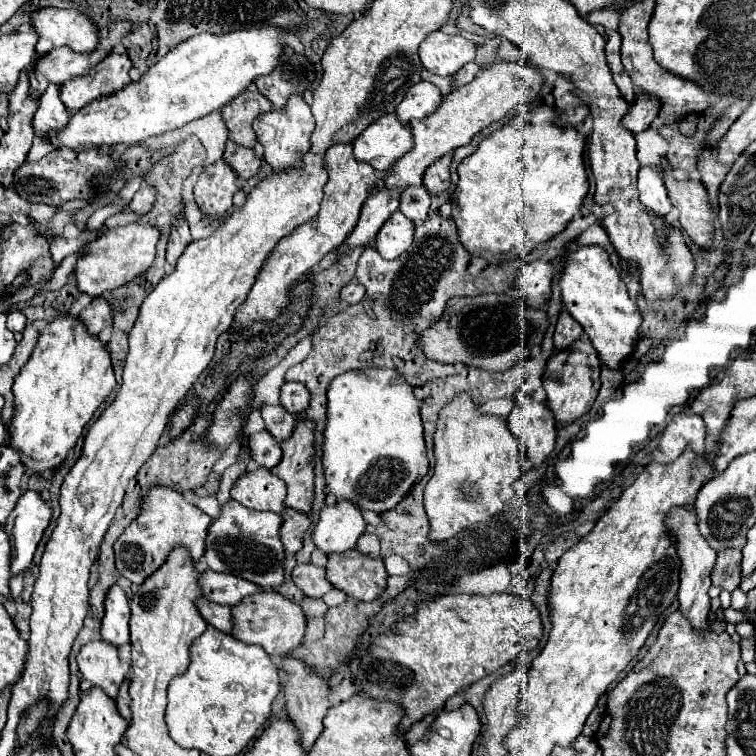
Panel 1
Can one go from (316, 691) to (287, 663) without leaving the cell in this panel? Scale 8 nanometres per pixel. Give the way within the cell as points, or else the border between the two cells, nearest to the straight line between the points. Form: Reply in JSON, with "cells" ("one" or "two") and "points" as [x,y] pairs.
{"cells":"one","points":[[300,679]]}

